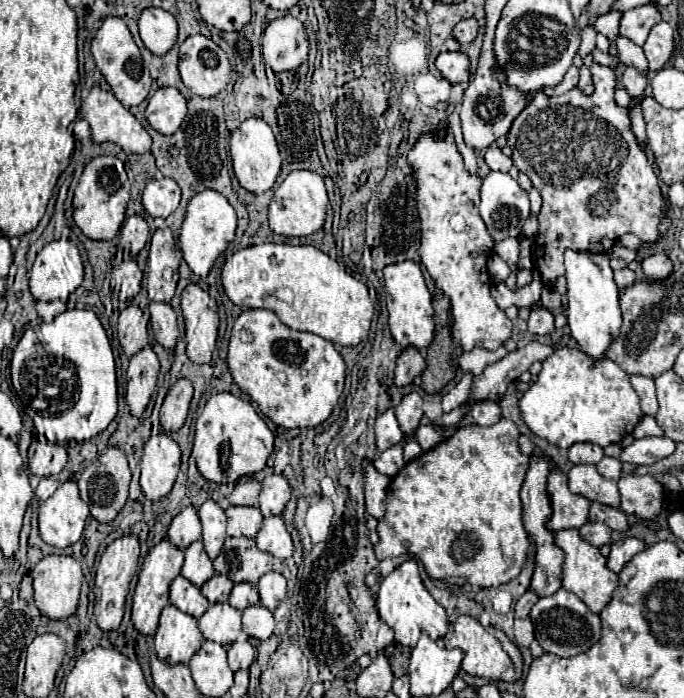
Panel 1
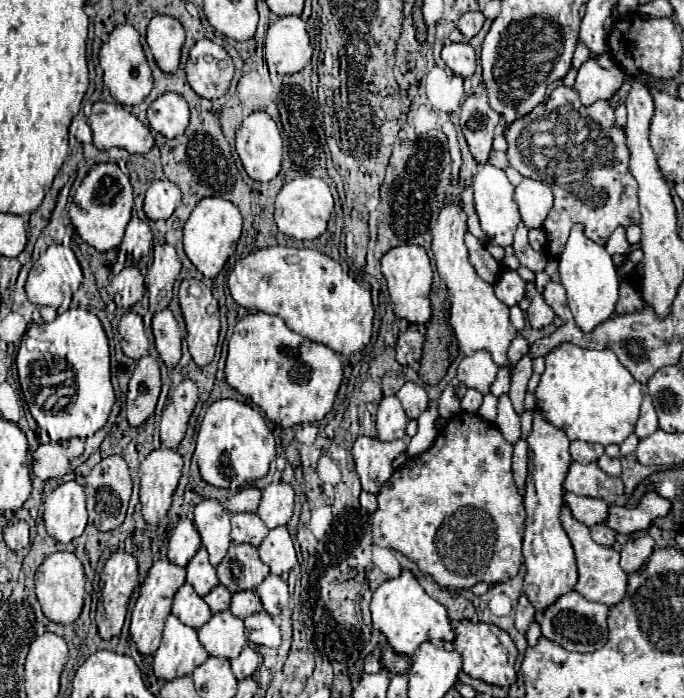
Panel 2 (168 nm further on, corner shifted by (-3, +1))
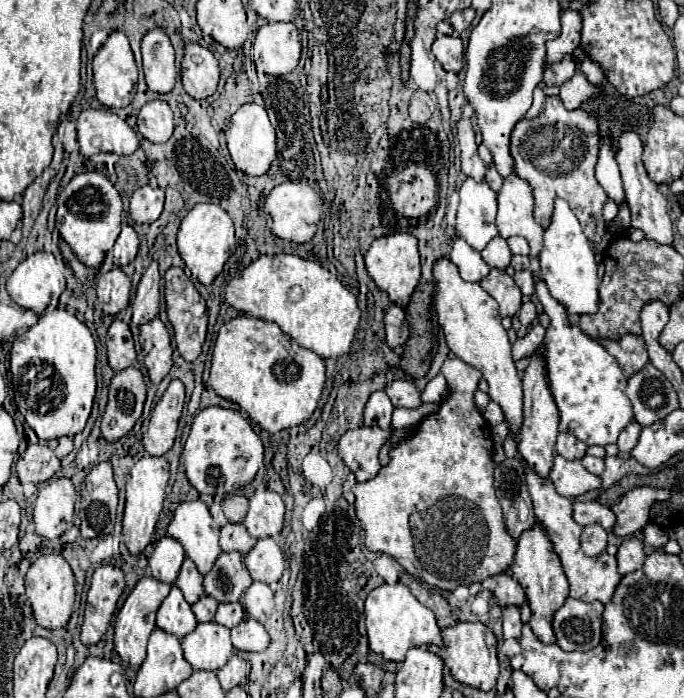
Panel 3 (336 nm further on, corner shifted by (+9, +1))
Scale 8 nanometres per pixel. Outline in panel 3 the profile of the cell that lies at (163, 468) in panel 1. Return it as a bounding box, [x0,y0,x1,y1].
[124,456,168,554]

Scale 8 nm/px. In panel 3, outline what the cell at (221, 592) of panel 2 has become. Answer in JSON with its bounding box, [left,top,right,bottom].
[192,594,218,622]

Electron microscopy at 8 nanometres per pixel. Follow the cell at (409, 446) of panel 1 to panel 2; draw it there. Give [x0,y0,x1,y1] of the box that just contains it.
[352,436,406,494]

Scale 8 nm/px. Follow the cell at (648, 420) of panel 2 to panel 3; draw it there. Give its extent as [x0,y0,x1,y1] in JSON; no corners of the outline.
[618,420,642,456]

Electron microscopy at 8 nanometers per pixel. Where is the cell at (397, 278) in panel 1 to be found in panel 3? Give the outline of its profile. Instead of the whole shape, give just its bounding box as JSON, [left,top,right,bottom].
[366,234,420,308]

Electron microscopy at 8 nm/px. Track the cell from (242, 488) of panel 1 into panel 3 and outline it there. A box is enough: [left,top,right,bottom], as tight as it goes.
[222,496,248,522]

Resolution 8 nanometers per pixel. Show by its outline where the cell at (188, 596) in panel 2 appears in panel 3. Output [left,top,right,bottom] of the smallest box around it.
[156,588,198,638]

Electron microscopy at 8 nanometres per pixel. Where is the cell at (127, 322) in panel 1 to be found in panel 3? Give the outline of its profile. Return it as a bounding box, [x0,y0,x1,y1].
[106,320,136,372]

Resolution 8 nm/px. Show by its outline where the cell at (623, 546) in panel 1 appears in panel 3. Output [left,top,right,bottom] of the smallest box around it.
[618,538,646,576]

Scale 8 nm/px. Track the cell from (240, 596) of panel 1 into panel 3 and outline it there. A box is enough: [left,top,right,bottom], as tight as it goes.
[214,602,244,628]

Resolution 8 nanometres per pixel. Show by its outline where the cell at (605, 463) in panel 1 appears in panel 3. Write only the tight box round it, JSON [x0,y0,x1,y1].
[582,456,604,476]

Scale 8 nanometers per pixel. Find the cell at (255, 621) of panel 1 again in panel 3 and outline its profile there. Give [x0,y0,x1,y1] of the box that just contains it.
[232,618,270,652]

